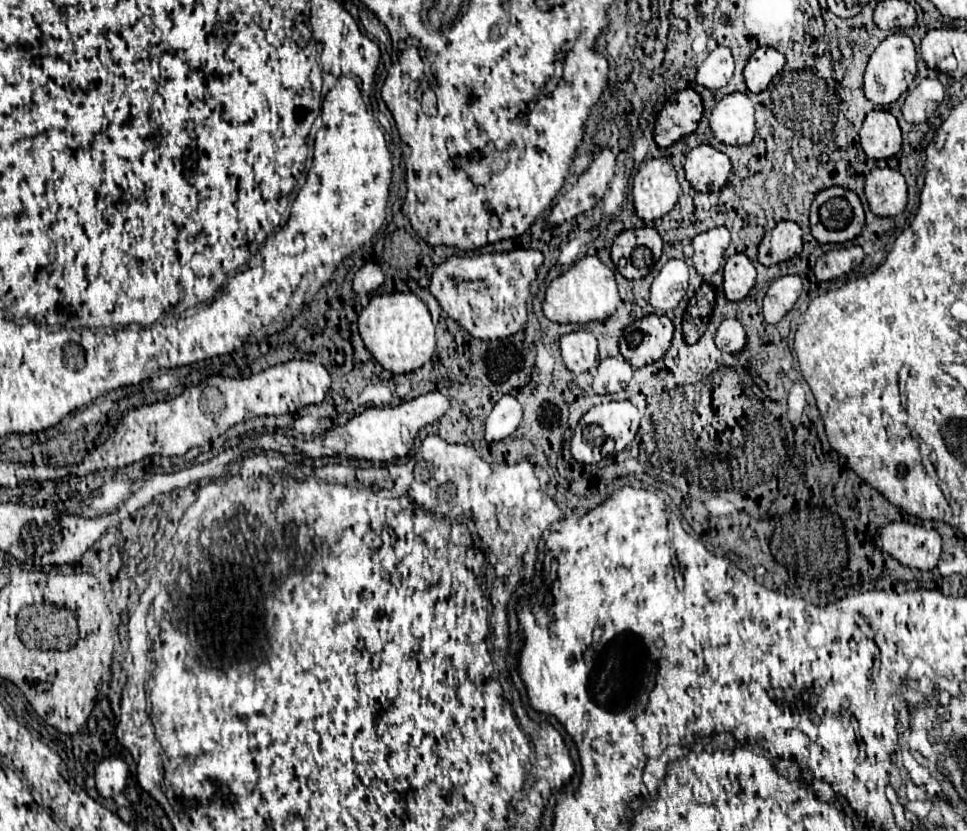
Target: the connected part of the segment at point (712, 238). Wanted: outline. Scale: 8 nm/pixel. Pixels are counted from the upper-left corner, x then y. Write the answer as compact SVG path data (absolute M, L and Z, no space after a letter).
M713 227L705 233L699 233L693 239L693 255L691 255L695 271L703 277L711 277L719 269L727 245L729 231L725 227Z

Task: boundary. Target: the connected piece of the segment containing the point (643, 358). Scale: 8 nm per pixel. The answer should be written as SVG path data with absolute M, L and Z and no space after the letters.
M645 315L643 319L635 321L635 329L643 333L643 341L635 349L625 349L625 359L633 367L645 367L659 361L665 351L669 349L673 337L673 323L665 315Z

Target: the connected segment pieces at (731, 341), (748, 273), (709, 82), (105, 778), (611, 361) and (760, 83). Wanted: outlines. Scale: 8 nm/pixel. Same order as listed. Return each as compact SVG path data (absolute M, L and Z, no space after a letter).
M725 319L715 335L715 345L723 353L739 353L745 347L745 331L737 319Z
M737 253L727 259L723 277L725 277L723 281L725 297L729 301L741 301L749 295L749 291L755 285L755 267L745 255Z
M717 47L705 61L703 65L697 69L697 85L707 87L711 91L723 87L729 83L731 75L733 75L733 57L731 51L727 47Z
M103 759L95 767L97 791L105 799L117 797L127 783L127 763L121 759Z
M607 357L599 363L595 375L593 375L593 391L597 395L611 395L621 391L633 375L631 365L621 357Z
M759 47L749 57L745 71L743 71L747 89L751 93L761 93L763 89L767 89L771 79L783 69L783 65L785 65L785 57L779 51L771 47Z

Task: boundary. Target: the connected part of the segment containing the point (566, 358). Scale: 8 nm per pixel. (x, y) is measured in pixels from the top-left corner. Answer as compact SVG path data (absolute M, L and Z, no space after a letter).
M573 331L563 335L559 347L565 367L575 375L597 365L597 339L589 331Z

